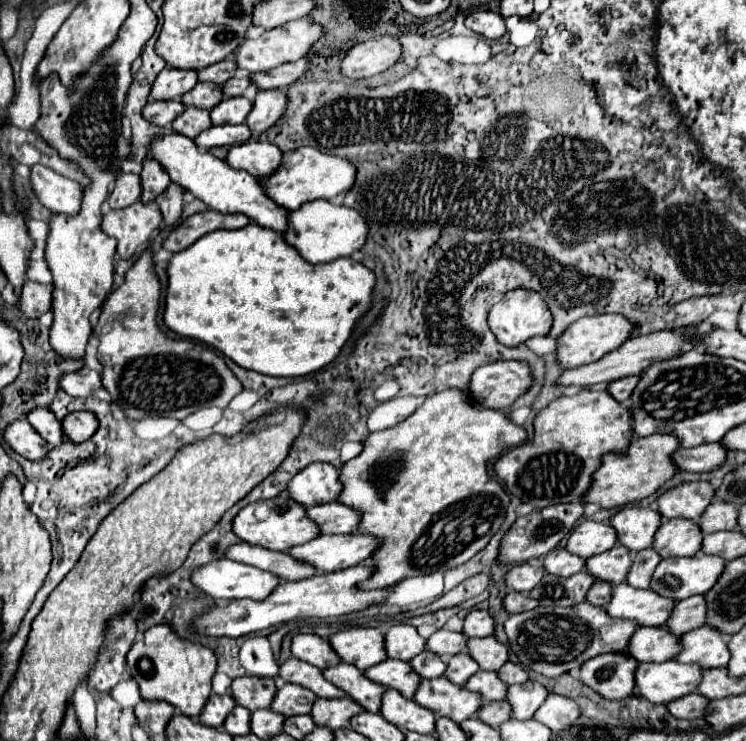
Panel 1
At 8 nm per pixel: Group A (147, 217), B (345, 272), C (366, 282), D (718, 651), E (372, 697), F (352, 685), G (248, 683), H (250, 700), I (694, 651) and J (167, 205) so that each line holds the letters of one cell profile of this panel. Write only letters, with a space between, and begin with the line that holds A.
A
B C
D I
E F
G H
J

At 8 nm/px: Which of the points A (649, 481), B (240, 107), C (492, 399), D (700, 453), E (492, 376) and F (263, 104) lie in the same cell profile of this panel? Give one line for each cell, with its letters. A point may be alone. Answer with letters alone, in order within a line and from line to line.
A
B
C E
D
F

